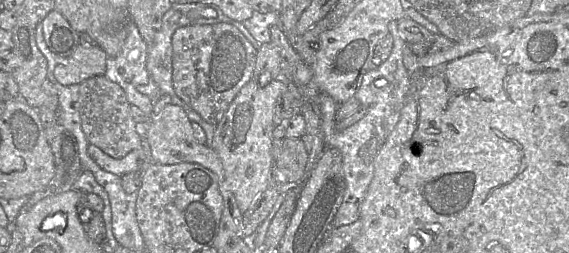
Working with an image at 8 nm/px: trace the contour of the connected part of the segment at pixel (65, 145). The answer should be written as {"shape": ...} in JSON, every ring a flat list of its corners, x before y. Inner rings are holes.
{"shape":[[65,129,57,136,50,143,50,148,54,155,55,174,44,188,29,197,21,210,29,210,44,198,73,189,83,171,76,139,69,130]]}

